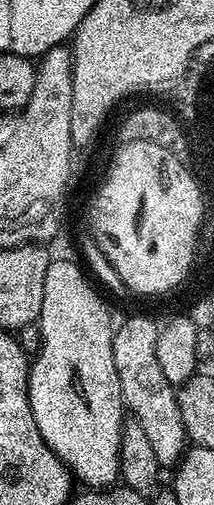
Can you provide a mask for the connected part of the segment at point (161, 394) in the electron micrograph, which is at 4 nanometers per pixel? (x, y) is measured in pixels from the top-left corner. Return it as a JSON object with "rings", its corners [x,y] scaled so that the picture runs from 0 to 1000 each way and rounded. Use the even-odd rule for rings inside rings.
{"rings":[[[636,622],[537,648],[523,665],[533,689],[533,729],[551,729],[561,780],[579,788],[593,818],[664,844],[687,869],[720,887],[752,925],[804,927],[836,917],[869,889],[869,861],[850,840],[850,820],[832,816],[832,772],[738,723],[738,665],[748,646],[673,622]]]}

